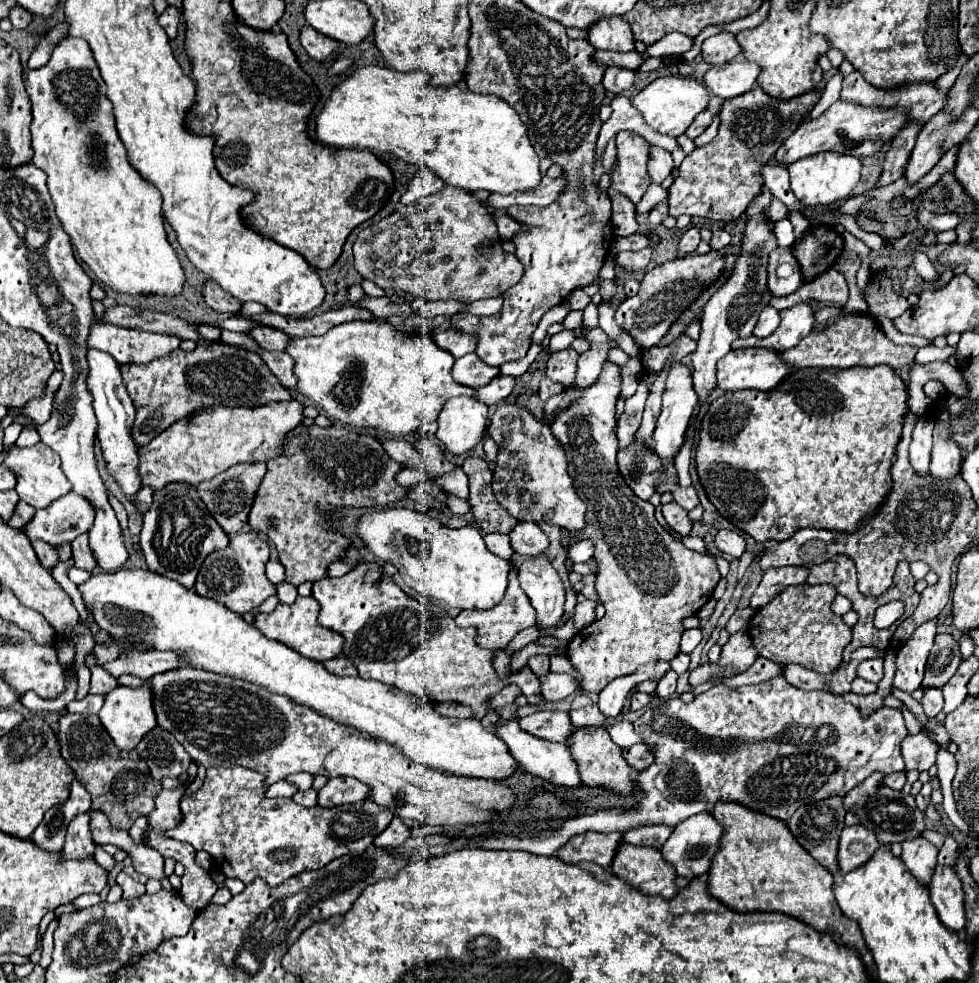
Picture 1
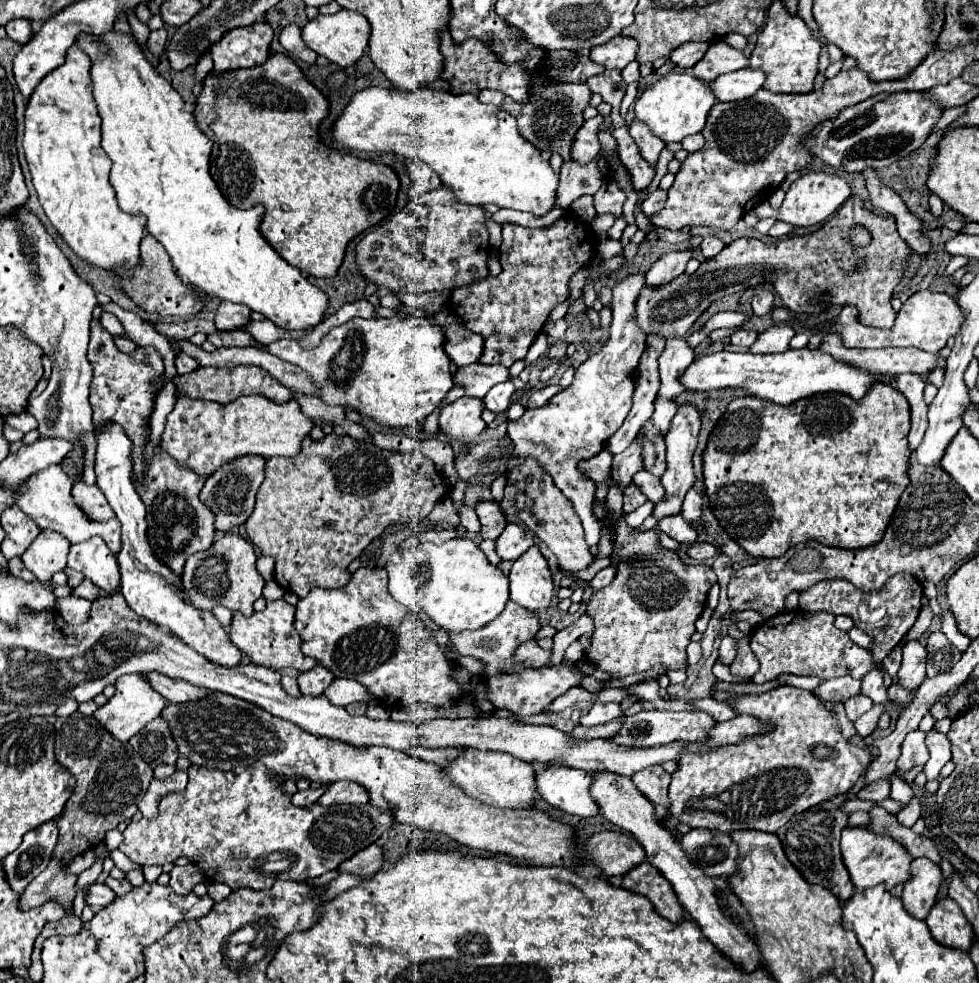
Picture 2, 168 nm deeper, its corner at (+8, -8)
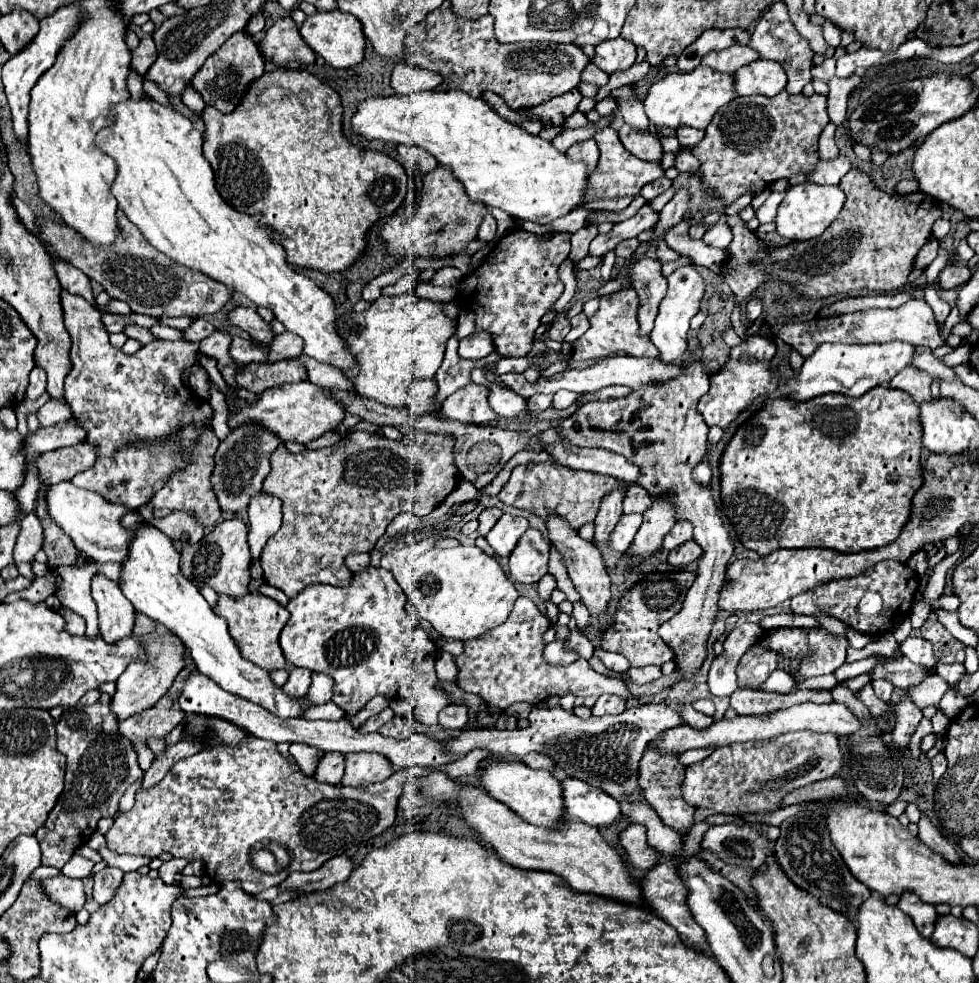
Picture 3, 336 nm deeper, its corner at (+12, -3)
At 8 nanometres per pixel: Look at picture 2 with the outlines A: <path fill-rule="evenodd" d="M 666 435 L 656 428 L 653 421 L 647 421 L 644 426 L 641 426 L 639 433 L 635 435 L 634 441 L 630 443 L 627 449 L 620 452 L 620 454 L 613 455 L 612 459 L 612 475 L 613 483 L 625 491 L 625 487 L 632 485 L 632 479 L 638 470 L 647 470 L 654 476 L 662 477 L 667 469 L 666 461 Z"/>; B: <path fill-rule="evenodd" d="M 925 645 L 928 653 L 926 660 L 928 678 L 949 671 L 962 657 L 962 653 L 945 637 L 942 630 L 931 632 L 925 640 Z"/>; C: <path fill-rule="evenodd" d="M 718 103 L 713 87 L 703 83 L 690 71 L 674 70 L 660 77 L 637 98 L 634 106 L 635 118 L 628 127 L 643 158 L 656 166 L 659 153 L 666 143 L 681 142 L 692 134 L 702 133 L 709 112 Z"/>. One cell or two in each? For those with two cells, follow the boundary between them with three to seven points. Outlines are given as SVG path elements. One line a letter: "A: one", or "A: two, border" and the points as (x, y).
A: two, border (634, 441), (638, 440), (641, 443), (640, 457), (644, 468)
B: one
C: two, border (635, 117), (644, 121), (665, 143)

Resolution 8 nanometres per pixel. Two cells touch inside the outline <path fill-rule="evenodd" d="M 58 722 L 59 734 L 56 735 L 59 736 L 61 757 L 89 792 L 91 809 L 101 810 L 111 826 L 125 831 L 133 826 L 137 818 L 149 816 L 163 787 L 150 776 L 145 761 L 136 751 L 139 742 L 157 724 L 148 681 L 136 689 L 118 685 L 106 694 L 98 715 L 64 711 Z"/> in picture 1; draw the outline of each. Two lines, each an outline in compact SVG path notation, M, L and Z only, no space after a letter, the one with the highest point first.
M148 681L136 689L118 685L109 694L106 694L105 702L98 716L101 725L113 739L114 746L121 751L136 750L136 746L141 742L151 729L156 727L156 716L153 707L153 696L150 693Z
M64 711L58 722L59 734L56 735L59 736L61 757L89 792L92 800L91 809L101 810L111 826L125 831L133 826L137 818L149 816L154 809L155 798L163 787L150 776L145 761L142 761L137 751L117 749L113 739L101 725L98 715Z

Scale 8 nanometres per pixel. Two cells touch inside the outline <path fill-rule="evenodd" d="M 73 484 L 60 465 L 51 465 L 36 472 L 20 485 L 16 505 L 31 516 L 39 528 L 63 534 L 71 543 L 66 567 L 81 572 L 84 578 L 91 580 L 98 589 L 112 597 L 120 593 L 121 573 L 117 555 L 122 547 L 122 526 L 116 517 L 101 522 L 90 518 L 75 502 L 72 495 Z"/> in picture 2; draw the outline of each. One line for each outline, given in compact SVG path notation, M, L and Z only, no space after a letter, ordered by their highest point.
M51 465L44 468L44 470L36 472L20 485L16 505L25 514L31 516L37 522L39 528L47 528L63 534L71 545L98 537L105 541L105 544L113 554L118 555L122 547L121 524L116 517L101 522L90 518L90 515L81 510L75 502L72 495L73 484L74 482L70 481L70 478L68 478L60 465Z
M93 537L85 542L72 544L66 567L76 572L81 572L112 597L120 593L121 573L119 571L117 555L113 554L102 538Z

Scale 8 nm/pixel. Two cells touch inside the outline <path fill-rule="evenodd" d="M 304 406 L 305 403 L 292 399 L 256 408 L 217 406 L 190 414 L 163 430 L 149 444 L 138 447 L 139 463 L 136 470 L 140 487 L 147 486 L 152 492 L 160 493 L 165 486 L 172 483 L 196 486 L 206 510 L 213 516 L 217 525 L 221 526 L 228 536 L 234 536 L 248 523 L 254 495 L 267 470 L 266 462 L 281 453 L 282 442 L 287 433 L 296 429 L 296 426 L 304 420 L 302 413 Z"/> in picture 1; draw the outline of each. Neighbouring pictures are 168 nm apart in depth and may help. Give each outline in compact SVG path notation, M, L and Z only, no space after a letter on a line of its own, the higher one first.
M297 400L273 402L256 408L223 407L217 406L213 409L199 411L190 414L187 418L175 422L161 434L153 438L149 444L138 447L139 463L137 465L140 487L150 487L152 492L160 493L165 486L172 483L185 483L185 485L196 486L206 482L228 470L231 466L250 464L254 462L268 462L281 453L282 442L290 430L296 429L304 420L303 409L305 403Z
M265 462L231 466L231 468L224 470L218 476L197 485L198 495L200 495L203 504L205 504L206 510L210 512L211 516L217 522L217 525L221 526L228 536L234 536L241 532L245 524L248 523L254 495L256 494L261 479L265 476L266 470Z

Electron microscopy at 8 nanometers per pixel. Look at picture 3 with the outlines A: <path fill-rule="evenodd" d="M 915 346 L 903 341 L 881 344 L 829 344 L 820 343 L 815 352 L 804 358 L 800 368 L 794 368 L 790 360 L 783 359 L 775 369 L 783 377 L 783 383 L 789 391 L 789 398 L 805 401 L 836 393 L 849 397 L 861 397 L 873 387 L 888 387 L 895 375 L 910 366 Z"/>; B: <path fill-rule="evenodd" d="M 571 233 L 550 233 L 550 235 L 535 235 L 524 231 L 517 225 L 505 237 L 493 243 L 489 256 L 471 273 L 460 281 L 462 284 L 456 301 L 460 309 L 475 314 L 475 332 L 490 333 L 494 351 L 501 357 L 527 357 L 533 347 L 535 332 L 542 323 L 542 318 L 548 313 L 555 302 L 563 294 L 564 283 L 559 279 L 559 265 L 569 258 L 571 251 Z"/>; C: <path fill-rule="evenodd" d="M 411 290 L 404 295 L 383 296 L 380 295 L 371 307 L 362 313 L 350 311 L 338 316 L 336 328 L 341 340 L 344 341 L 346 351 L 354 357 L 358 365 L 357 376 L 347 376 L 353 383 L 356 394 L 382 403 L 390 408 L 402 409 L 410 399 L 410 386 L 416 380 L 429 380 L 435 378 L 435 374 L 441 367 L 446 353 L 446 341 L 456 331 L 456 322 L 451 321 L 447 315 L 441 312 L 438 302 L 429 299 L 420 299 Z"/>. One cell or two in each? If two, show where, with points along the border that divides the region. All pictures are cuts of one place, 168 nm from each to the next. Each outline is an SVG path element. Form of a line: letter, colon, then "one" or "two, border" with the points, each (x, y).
A: one
B: one
C: one

